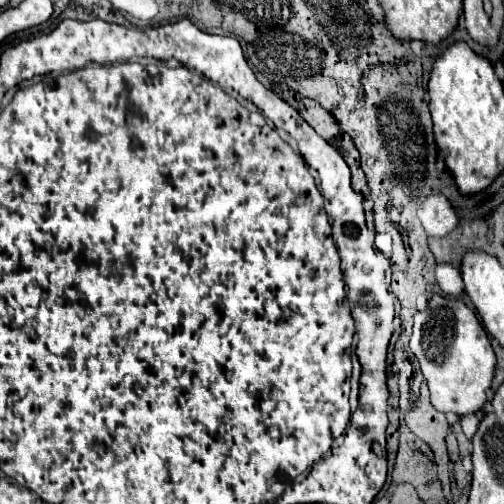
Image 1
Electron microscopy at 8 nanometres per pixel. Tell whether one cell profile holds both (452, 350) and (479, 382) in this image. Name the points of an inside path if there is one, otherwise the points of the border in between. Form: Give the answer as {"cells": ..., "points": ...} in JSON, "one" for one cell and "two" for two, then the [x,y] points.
{"cells":"one","points":[[470,365]]}

